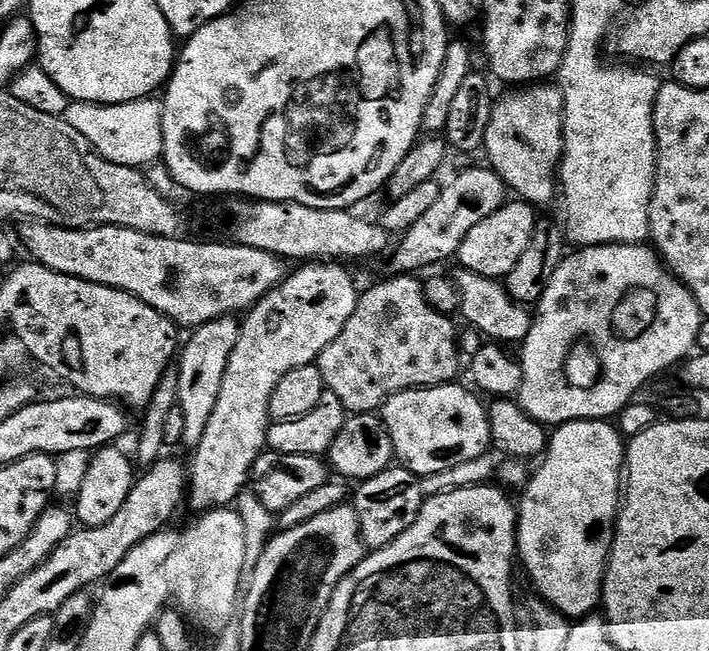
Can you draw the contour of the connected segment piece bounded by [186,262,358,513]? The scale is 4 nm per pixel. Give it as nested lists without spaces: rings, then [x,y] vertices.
[[[308,262],[289,271],[284,281],[270,290],[243,317],[238,346],[230,354],[222,394],[214,405],[214,414],[206,425],[206,434],[190,460],[190,483],[187,499],[197,513],[235,505],[240,491],[250,484],[252,467],[268,443],[270,394],[290,370],[315,364],[330,342],[354,314],[358,289],[352,276],[338,262]]]

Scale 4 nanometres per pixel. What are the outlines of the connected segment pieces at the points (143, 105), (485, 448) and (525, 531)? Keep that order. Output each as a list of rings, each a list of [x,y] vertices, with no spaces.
[[[156,98],[125,104],[95,104],[74,100],[69,103],[63,117],[66,123],[74,126],[74,130],[78,130],[78,134],[82,134],[82,138],[86,138],[86,142],[90,142],[92,151],[106,162],[144,170],[164,155],[163,113],[161,101]]]
[[[458,383],[407,389],[383,402],[382,419],[396,451],[395,459],[418,477],[450,470],[489,451],[492,435],[485,401]]]
[[[571,420],[571,422],[568,424],[559,425],[559,427],[557,427],[555,431],[551,433],[547,449],[542,459],[539,461],[539,464],[540,469],[538,469],[537,472],[533,471],[531,473],[530,479],[522,488],[522,494],[524,494],[524,497],[522,497],[521,500],[518,500],[518,519],[516,522],[516,547],[518,549],[519,563],[524,563],[524,568],[526,571],[528,571],[528,576],[530,579],[532,579],[533,586],[536,587],[536,590],[534,590],[535,595],[543,599],[545,603],[549,604],[549,606],[551,606],[552,608],[555,608],[557,612],[561,613],[561,615],[567,618],[583,618],[586,616],[593,615],[593,613],[595,613],[597,609],[601,607],[602,604],[602,597],[604,594],[604,571],[606,571],[606,569],[608,568],[608,556],[612,552],[612,540],[616,537],[616,522],[618,519],[620,505],[622,503],[622,473],[625,471],[626,468],[625,437],[621,436],[619,427],[617,427],[615,423],[606,420]]]

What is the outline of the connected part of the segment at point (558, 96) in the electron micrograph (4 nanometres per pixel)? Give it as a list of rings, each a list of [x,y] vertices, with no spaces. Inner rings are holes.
[[[540,82],[535,85],[520,86],[505,92],[506,93],[501,99],[500,97],[493,103],[492,112],[490,116],[490,125],[486,130],[486,138],[484,139],[484,154],[487,154],[487,163],[489,167],[495,170],[495,172],[502,178],[505,187],[508,187],[521,201],[529,203],[535,207],[542,208],[542,205],[551,202],[555,192],[558,192],[558,167],[560,159],[563,156],[564,150],[564,95],[561,94],[557,85],[548,82]]]

